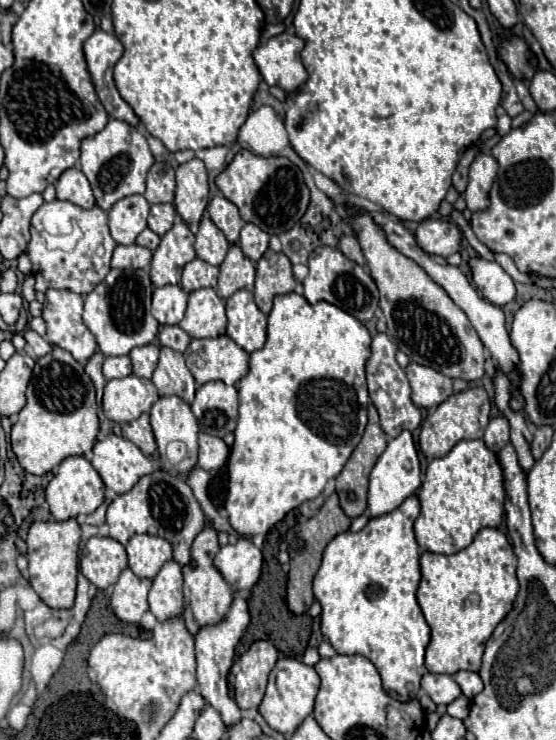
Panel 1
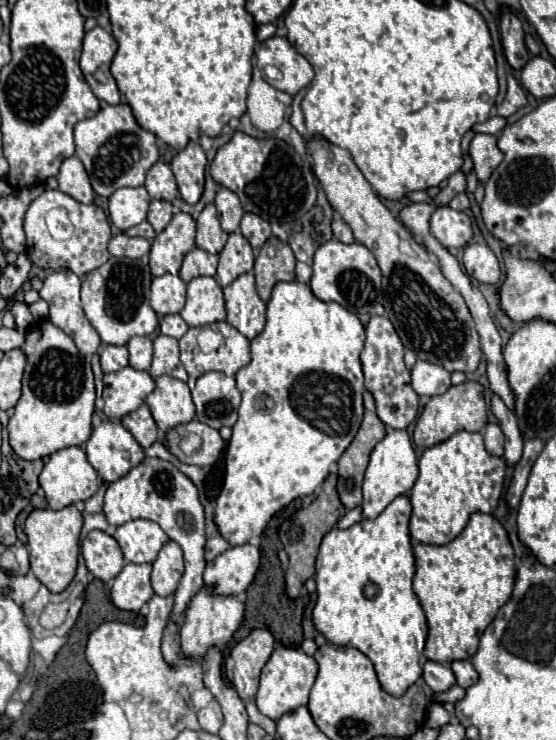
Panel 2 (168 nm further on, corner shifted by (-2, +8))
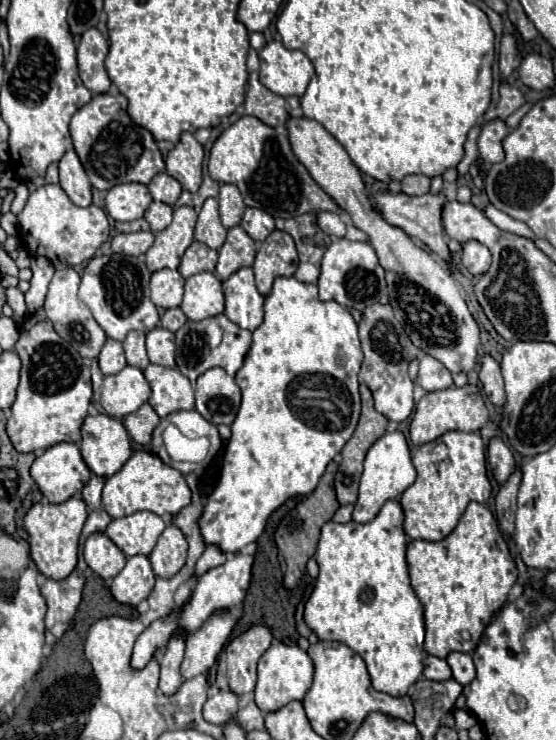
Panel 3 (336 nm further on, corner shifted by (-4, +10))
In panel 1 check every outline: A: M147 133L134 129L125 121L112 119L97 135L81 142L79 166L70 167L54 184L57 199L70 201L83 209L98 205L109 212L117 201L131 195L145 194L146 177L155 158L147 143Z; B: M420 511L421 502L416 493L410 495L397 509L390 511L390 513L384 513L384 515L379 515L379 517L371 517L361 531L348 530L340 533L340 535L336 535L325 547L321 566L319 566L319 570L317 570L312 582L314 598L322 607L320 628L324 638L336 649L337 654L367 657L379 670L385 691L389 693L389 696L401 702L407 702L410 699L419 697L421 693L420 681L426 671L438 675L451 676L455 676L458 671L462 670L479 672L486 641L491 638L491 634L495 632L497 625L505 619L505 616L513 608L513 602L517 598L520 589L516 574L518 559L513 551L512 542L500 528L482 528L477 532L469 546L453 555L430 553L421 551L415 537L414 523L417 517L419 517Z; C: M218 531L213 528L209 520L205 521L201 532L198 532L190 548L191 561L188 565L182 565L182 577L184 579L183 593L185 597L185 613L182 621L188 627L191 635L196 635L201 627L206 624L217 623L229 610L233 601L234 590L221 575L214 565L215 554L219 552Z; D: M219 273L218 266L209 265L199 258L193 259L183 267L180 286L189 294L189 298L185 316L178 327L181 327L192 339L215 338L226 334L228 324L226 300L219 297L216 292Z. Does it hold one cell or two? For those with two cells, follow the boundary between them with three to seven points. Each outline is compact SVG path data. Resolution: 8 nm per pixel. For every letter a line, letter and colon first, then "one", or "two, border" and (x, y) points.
A: two, border (79, 166), (79, 169), (88, 180), (96, 203)
B: two, border (421, 551), (420, 580), (415, 595), (430, 630), (423, 655), (427, 670)
C: one
D: two, border (215, 288), (202, 287), (188, 293)

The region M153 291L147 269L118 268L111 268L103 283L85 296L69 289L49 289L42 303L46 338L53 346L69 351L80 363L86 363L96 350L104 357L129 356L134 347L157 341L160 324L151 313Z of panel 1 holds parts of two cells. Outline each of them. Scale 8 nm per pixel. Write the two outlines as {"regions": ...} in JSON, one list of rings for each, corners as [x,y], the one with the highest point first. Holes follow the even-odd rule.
{"regions":[[[[111,268],[103,283],[84,296],[82,318],[104,357],[129,356],[134,347],[157,341],[160,324],[151,313],[153,291],[147,269]]],[[[49,289],[43,304],[42,319],[46,324],[46,338],[53,346],[69,351],[77,362],[86,363],[98,350],[96,339],[85,325],[82,315],[84,310],[84,296],[69,289]]]]}

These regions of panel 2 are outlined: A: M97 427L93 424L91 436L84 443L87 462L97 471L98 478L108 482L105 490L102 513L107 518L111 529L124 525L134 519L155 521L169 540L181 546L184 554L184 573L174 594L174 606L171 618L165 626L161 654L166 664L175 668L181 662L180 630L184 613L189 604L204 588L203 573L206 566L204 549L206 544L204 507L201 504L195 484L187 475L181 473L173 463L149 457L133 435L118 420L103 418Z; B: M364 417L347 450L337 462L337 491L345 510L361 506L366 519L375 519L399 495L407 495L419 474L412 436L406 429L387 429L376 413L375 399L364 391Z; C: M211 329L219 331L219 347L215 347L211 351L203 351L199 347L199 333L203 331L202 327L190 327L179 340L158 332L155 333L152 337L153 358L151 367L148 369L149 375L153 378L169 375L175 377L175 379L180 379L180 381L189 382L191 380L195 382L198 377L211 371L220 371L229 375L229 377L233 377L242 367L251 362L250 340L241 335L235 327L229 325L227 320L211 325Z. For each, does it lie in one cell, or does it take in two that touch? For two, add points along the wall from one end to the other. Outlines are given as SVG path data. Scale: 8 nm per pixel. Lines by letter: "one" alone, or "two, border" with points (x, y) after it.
A: two, border (145, 455), (125, 474), (108, 483)
B: two, border (387, 429), (370, 451), (361, 483), (362, 499), (359, 503), (360, 505)
C: two, border (178, 340), (180, 363), (189, 380)

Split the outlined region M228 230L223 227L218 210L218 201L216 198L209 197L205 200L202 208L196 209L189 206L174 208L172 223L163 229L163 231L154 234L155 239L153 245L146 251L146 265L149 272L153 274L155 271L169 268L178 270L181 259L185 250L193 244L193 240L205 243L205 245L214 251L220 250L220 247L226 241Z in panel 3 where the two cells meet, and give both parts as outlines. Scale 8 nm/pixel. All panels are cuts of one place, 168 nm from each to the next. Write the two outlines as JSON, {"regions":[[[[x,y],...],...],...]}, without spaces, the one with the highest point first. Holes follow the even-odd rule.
{"regions":[[[[209,197],[198,210],[194,240],[205,243],[214,251],[220,250],[226,241],[228,230],[221,223],[217,199]]],[[[184,206],[174,208],[172,223],[154,234],[153,245],[146,251],[149,272],[169,268],[178,270],[185,250],[193,244],[198,209]]]]}

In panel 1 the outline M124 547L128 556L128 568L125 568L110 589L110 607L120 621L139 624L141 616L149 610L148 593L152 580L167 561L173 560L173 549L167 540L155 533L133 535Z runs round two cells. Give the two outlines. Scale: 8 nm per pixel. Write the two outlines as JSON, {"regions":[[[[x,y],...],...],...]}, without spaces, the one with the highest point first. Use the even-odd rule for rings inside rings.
{"regions":[[[[154,534],[133,535],[124,545],[128,569],[137,577],[153,580],[167,561],[173,560],[172,545]]],[[[125,568],[119,580],[110,589],[110,607],[122,622],[139,624],[142,615],[149,610],[148,593],[152,580],[137,577]]]]}

